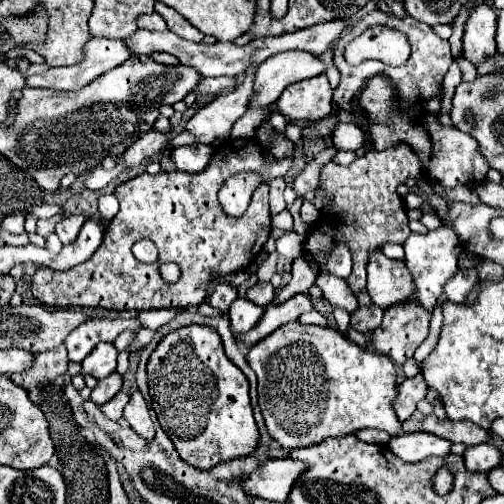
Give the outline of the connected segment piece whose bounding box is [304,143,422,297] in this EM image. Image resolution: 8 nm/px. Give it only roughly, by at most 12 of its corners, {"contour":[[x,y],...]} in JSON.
{"contour":[[406,143],[320,173],[330,199],[304,257],[348,245],[346,283],[366,291],[366,257],[410,235],[396,189],[420,177]]}

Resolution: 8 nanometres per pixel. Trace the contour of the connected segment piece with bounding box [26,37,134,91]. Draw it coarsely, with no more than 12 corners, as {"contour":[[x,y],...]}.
{"contour":[[92,37],[84,61],[50,67],[28,87],[80,91],[128,61],[124,39]]}

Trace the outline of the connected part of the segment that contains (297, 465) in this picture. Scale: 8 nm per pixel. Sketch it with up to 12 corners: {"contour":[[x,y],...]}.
{"contour":[[272,459],[242,481],[246,493],[288,501],[306,465]]}

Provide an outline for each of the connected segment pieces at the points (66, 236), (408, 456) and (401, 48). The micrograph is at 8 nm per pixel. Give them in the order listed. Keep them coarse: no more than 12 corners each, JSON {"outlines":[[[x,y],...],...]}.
{"outlines":[[[84,215],[64,217],[56,225],[56,235],[62,243],[78,237]],[[404,433],[388,447],[408,463],[448,457],[452,443],[432,433]],[[374,25],[346,45],[350,65],[408,61],[404,33]]]}

